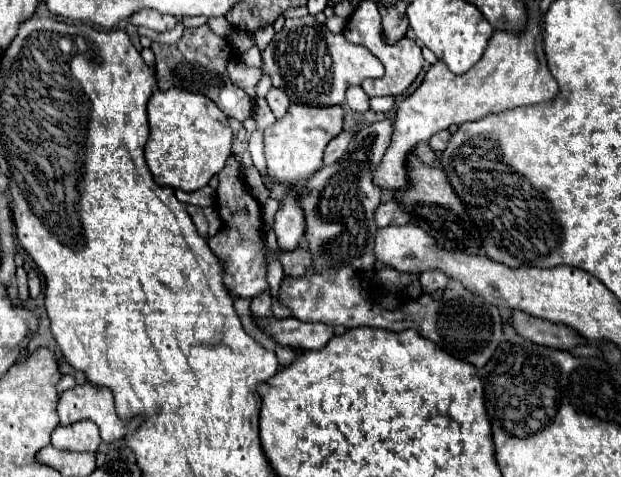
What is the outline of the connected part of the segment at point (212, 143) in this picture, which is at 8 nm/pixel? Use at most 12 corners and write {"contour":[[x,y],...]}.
{"contour":[[156,90],[144,156],[158,186],[204,188],[232,154],[226,114]]}

